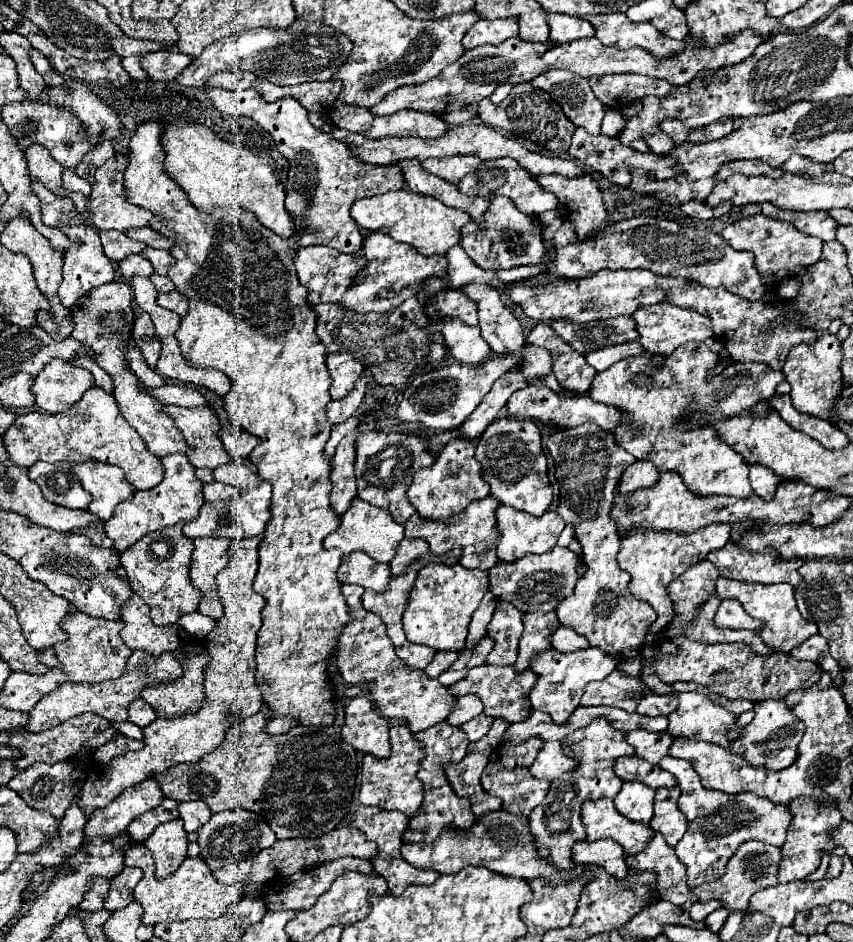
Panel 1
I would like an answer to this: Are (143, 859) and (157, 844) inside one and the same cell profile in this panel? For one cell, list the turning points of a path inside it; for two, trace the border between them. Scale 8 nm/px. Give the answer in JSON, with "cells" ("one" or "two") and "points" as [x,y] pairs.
{"cells":"two","points":[[143,844],[154,857],[155,877],[158,880],[170,877],[187,858]]}

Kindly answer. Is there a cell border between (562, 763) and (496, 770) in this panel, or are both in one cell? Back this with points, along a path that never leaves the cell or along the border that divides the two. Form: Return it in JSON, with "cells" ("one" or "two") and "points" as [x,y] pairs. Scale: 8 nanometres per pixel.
{"cells":"two","points":[[545,743],[538,757],[530,766],[530,772],[536,778],[551,781]]}

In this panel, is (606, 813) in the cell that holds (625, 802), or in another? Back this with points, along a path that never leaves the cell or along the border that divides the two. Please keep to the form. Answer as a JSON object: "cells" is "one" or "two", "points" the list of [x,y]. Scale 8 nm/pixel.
{"cells":"two","points":[[613,799],[618,812],[623,817],[628,818],[632,822],[641,822],[642,824],[649,825]]}

